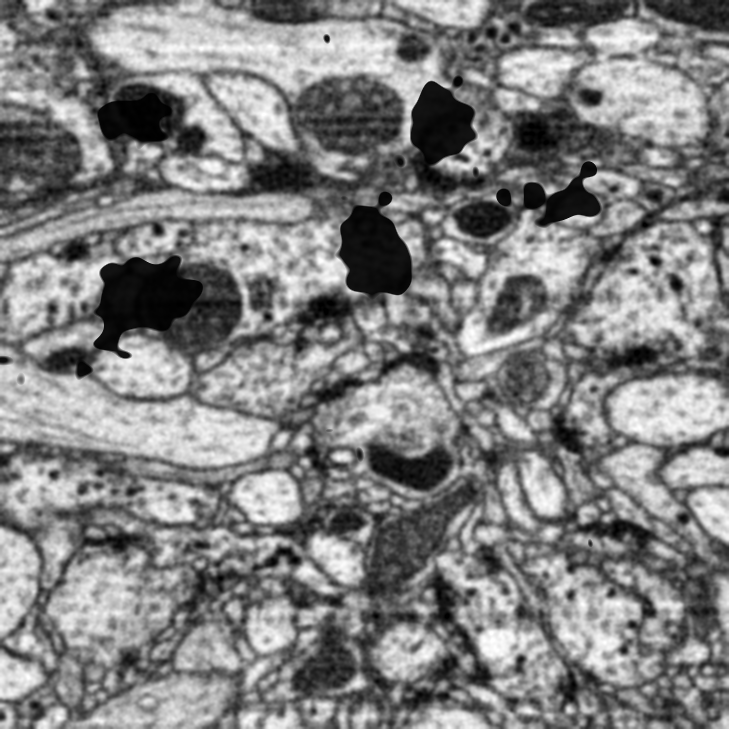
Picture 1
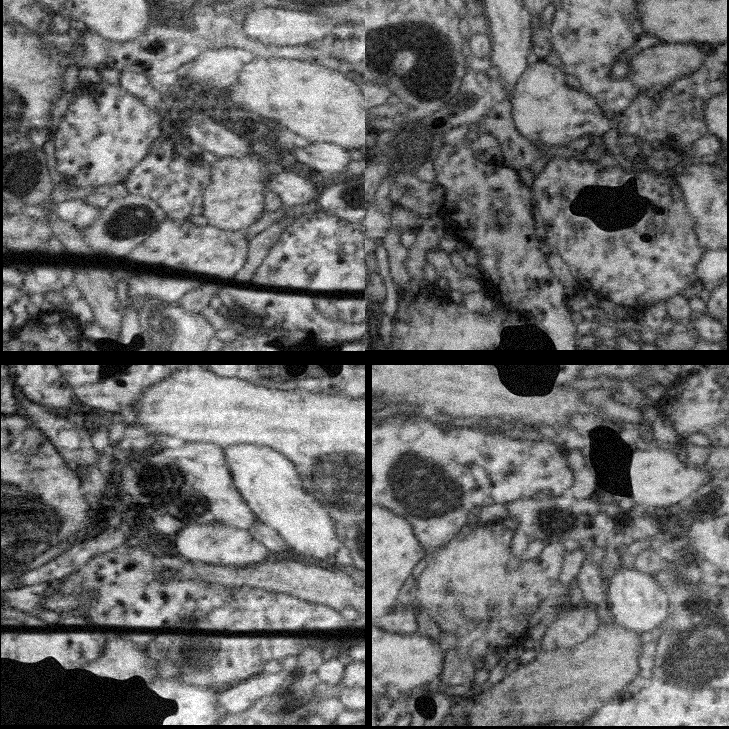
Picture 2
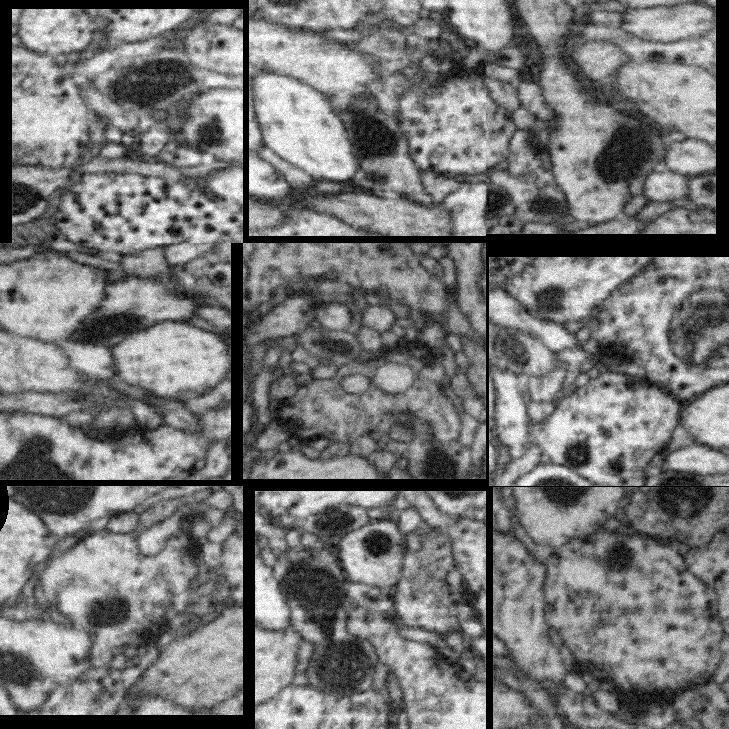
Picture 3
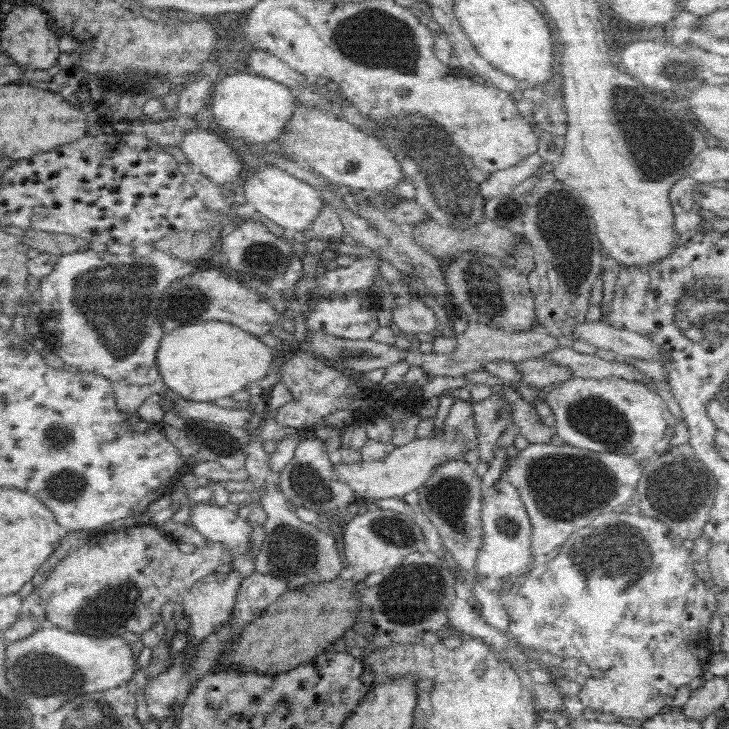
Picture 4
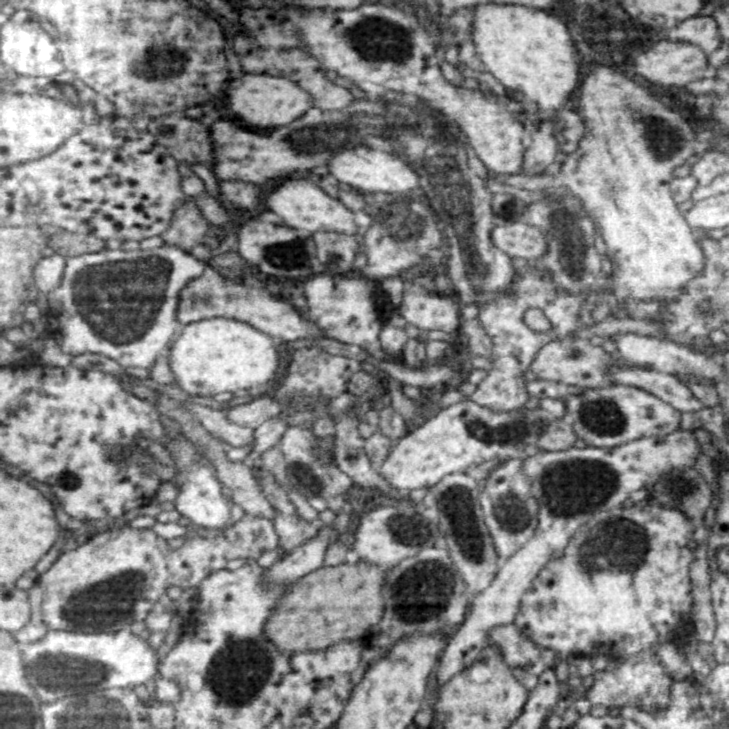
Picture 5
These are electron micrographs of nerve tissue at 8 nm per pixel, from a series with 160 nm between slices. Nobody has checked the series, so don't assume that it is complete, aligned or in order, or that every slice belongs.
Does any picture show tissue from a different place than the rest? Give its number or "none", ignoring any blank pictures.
none

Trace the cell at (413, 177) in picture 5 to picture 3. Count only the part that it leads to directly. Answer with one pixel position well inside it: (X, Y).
(299, 123)

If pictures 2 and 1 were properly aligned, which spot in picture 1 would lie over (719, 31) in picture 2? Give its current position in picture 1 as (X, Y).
(720, 427)

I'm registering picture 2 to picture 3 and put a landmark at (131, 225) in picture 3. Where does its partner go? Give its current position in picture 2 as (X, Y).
(119, 590)

